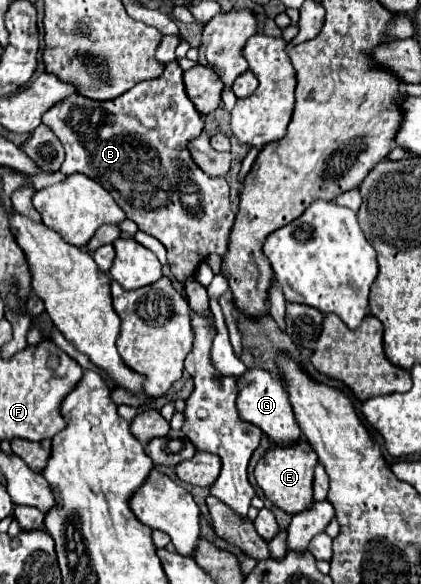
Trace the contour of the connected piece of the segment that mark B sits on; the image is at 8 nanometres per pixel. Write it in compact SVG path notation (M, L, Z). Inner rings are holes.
M178 60L170 62L170 66L165 67L164 74L156 80L140 82L120 98L108 102L96 102L80 94L70 94L70 98L64 98L62 102L58 102L58 106L52 106L42 116L42 122L50 130L54 130L54 134L64 144L66 160L60 170L64 174L84 174L106 188L118 202L118 206L126 212L126 218L136 222L138 230L158 238L166 246L168 266L172 270L172 276L180 284L186 284L194 276L208 254L226 254L228 234L234 224L234 212L228 200L228 182L224 177L206 176L188 154L186 144L190 142L190 138L196 138L202 132L204 120L186 96L183 70L178 66ZM130 168L138 168L140 172L150 176L134 180L134 176L130 176Z

